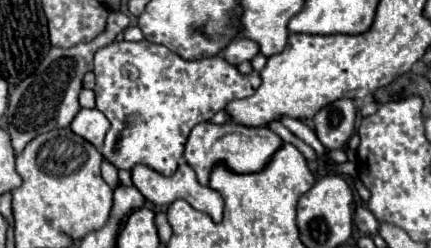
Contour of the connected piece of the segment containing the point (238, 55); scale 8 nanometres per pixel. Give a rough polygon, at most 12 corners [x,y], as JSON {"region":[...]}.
{"region":[[232,40],[224,48],[224,60],[234,66],[258,54],[254,42]]}

